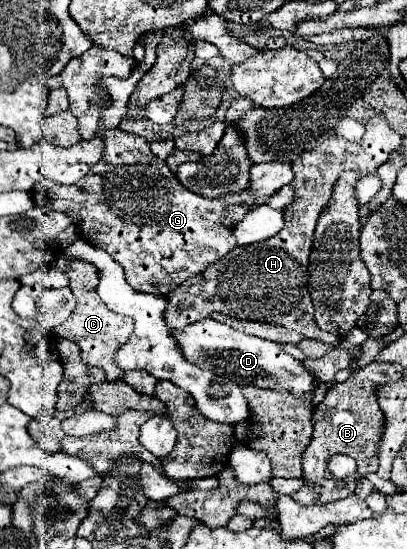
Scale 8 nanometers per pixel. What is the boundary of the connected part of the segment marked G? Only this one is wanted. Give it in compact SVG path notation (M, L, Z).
M109 130L105 134L103 158L79 180L77 184L63 186L51 180L37 184L39 192L33 192L37 204L47 204L51 210L73 212L79 218L79 234L85 242L103 248L115 262L119 262L125 270L125 280L133 290L149 292L155 296L167 296L175 286L183 284L187 278L199 274L209 264L221 260L229 250L237 246L237 240L231 238L233 228L225 226L225 218L231 206L257 208L265 204L265 200L275 194L279 188L293 180L291 164L269 162L269 164L253 164L251 166L251 188L247 192L235 192L231 196L223 196L221 200L207 200L203 196L195 196L195 192L183 188L177 176L167 168L163 160L159 160L151 150L145 138L127 134L121 130Z

